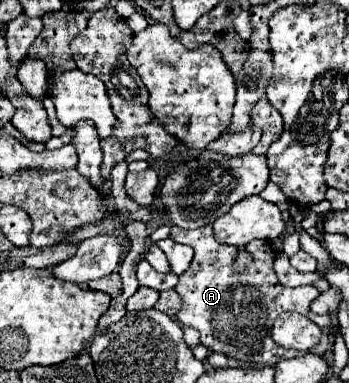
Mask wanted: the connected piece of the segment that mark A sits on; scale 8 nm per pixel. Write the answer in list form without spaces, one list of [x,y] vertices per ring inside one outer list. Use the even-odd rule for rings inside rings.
[[[171,227],[169,237],[177,243],[191,245],[195,249],[195,257],[191,267],[179,277],[179,283],[175,285],[175,291],[181,297],[181,309],[175,313],[177,321],[183,325],[191,325],[201,333],[201,343],[209,351],[219,351],[225,353],[227,357],[239,359],[239,361],[255,361],[259,367],[275,367],[281,359],[291,359],[299,357],[301,351],[289,351],[281,349],[273,339],[271,339],[271,327],[273,319],[277,319],[279,313],[283,311],[297,311],[311,321],[317,321],[317,325],[323,331],[323,337],[319,345],[311,349],[315,355],[325,355],[329,349],[329,327],[331,327],[331,317],[329,315],[315,315],[311,313],[309,305],[311,301],[319,295],[315,287],[283,287],[273,269],[273,261],[277,257],[277,251],[271,249],[269,241],[251,241],[245,245],[245,251],[251,253],[253,263],[245,271],[235,271],[233,261],[237,255],[237,247],[231,245],[221,245],[213,237],[211,227],[201,227],[201,229],[181,229],[181,227]]]

